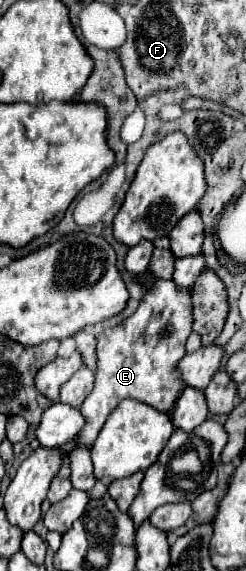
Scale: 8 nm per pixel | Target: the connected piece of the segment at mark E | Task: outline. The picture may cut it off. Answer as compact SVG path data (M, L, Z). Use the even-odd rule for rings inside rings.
M157 280L143 296L135 314L99 336L95 388L79 406L85 416L85 426L77 436L79 446L89 448L95 442L107 416L125 398L133 398L165 414L173 410L173 402L183 390L183 382L177 378L175 366L185 356L185 342L193 332L191 322L193 304L189 290L179 290L173 280Z

